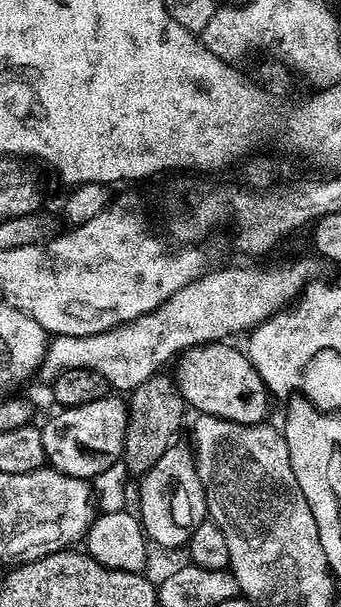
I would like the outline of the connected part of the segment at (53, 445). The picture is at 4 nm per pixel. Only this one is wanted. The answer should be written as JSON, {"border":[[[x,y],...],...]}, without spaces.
{"border":[[[119,396],[93,400],[93,404],[81,404],[60,409],[59,414],[41,426],[44,456],[50,469],[59,470],[65,476],[94,480],[105,468],[109,468],[123,456],[126,438],[128,403]]]}

